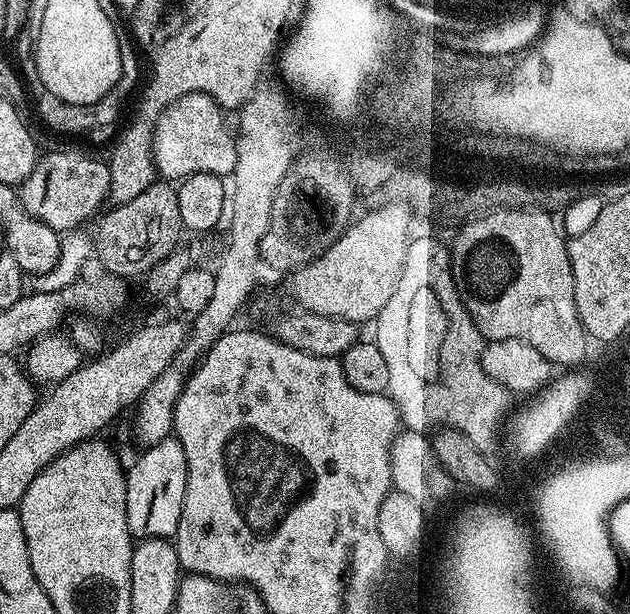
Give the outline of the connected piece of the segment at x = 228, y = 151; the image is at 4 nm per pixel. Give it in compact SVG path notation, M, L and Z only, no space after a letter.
M201 92L187 94L179 98L176 102L161 115L157 123L157 130L153 134L153 164L158 173L166 181L180 182L186 176L202 172L203 174L215 174L222 178L228 177L235 166L237 157L237 142L234 133L225 125L226 113L217 101L205 96Z

